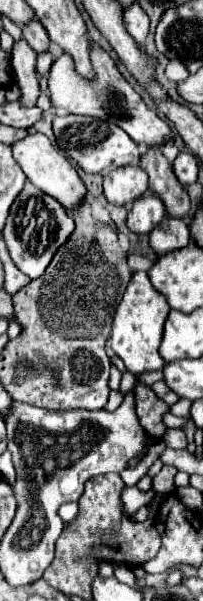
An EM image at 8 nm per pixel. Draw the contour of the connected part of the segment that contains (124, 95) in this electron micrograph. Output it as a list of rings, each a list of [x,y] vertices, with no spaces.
[[[97,43],[91,45],[91,63],[93,69],[97,73],[97,81],[89,81],[79,77],[79,73],[75,71],[73,59],[65,53],[61,55],[49,73],[49,91],[51,91],[51,103],[65,111],[65,113],[75,113],[75,115],[89,115],[89,117],[97,117],[97,119],[107,119],[117,123],[123,131],[127,131],[127,135],[137,143],[145,143],[149,149],[153,147],[161,147],[165,143],[165,137],[173,139],[173,131],[171,127],[157,115],[157,111],[149,109],[145,105],[145,101],[141,99],[139,93],[135,93],[135,89],[127,83],[127,79],[119,73],[115,61],[111,59],[109,53],[105,53]]]

